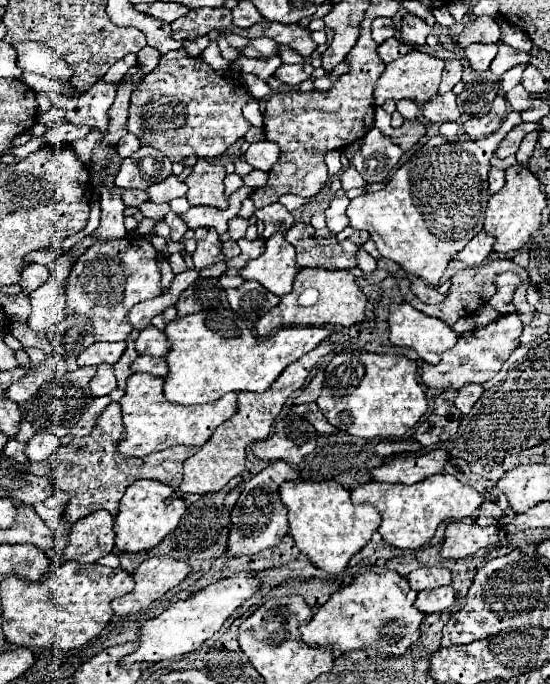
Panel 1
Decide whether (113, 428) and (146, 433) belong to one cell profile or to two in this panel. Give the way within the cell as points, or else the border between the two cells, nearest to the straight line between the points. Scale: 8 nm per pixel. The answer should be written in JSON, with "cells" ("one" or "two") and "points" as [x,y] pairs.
{"cells":"two","points":[[119,402],[121,403],[122,419],[126,428],[126,434],[125,439],[122,439],[117,444],[118,453],[130,457],[145,457],[170,448]]}

